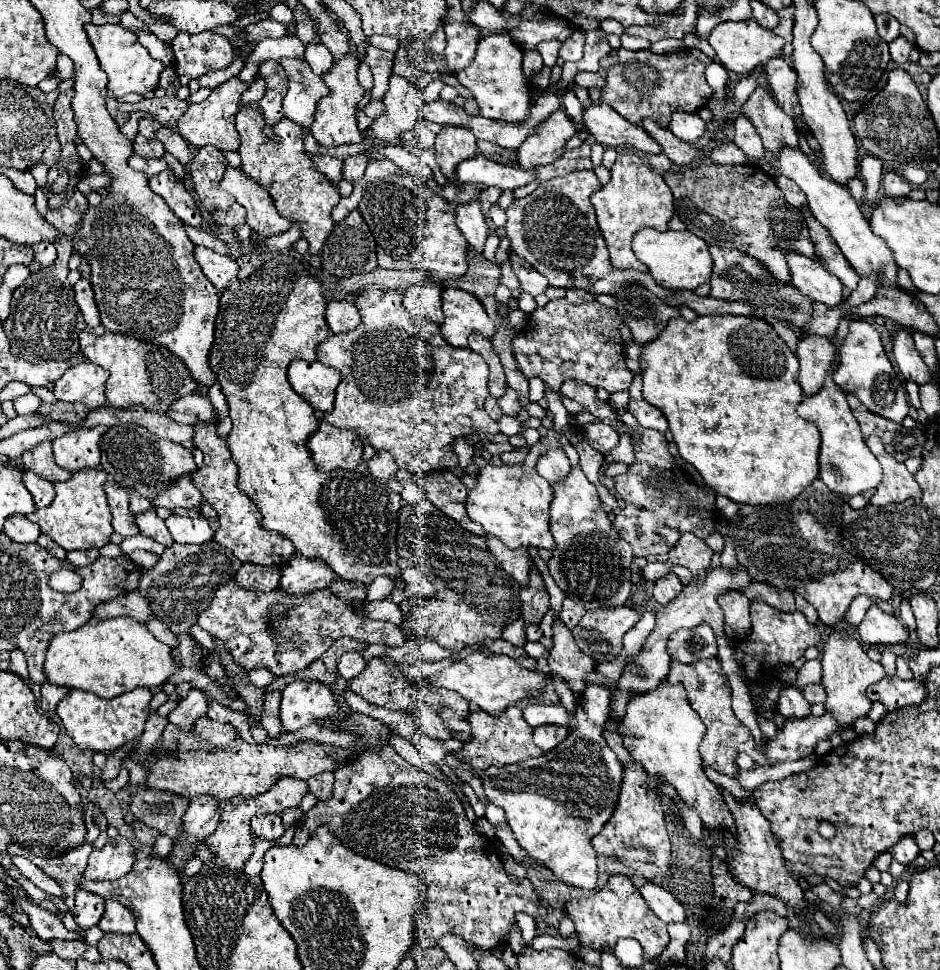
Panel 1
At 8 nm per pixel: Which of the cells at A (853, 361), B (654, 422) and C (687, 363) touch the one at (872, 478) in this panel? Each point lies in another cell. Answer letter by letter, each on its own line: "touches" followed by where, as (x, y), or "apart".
A: touches (836, 384)
B: apart
C: touches (817, 430)

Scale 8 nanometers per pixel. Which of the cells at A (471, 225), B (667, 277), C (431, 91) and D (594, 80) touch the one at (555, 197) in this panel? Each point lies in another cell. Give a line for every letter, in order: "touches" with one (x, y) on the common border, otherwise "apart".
A: apart
B: touches (657, 283)
C: apart
D: apart

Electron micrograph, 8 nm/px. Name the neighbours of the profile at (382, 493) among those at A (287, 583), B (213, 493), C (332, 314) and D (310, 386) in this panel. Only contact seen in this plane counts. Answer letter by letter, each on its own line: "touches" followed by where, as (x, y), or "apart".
A: touches (322, 561)
B: touches (254, 502)
C: touches (325, 318)
D: touches (293, 387)

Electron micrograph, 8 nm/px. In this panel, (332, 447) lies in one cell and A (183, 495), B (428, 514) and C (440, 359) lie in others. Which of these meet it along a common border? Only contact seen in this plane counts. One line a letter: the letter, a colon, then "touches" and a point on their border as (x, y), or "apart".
A: apart
B: apart
C: touches (342, 428)

